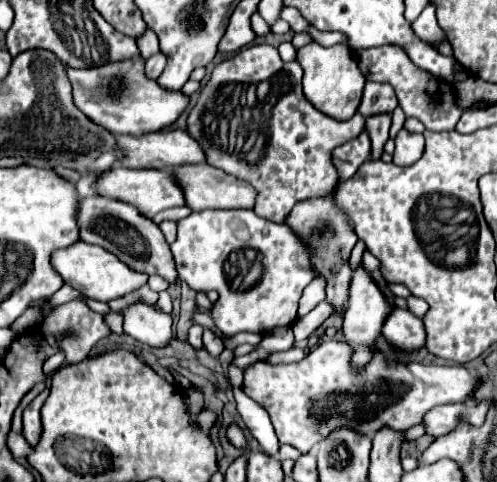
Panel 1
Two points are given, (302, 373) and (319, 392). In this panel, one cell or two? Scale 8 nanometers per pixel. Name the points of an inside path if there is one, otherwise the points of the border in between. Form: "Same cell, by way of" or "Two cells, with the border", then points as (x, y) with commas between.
Same cell, by way of (312, 379)

